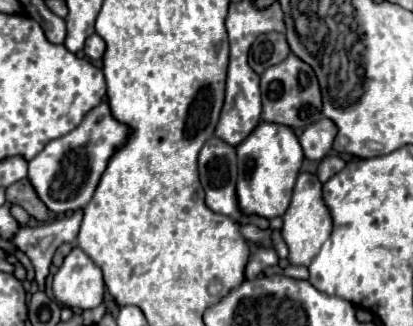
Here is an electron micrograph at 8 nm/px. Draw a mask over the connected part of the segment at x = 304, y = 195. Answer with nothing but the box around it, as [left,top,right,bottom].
[283,172,333,266]

